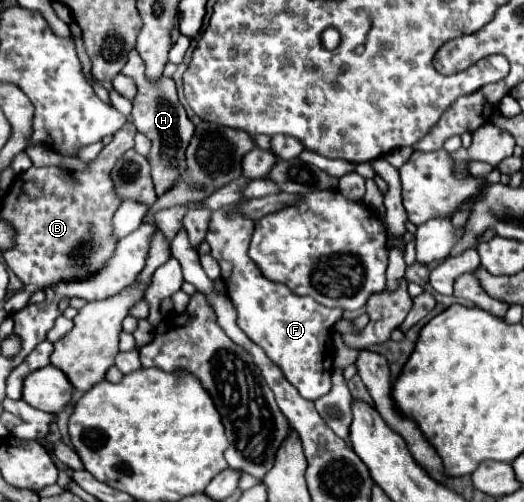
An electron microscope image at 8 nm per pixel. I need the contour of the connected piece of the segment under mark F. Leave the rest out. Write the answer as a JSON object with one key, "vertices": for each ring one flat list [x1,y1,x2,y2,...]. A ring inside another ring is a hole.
{"vertices":[[230,206,212,212,206,234,210,254,222,268,226,294,238,312,236,324,240,330,266,352,266,356,284,372,286,380,300,392,300,396,314,402,326,396,332,388,330,378,334,370,334,348,330,328,342,318,342,310,322,306,310,296,296,296,284,284,266,280,248,256,252,230,254,222,248,218,244,220,242,214,230,214]]}

